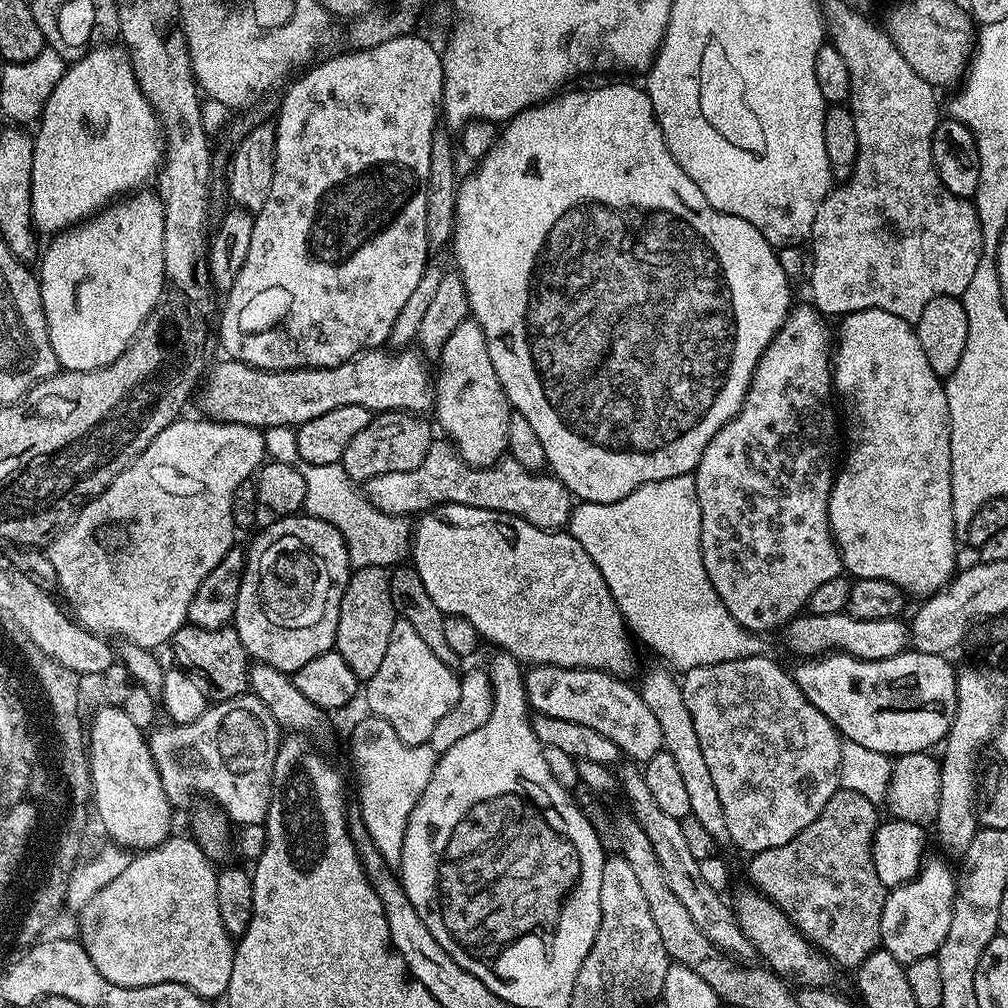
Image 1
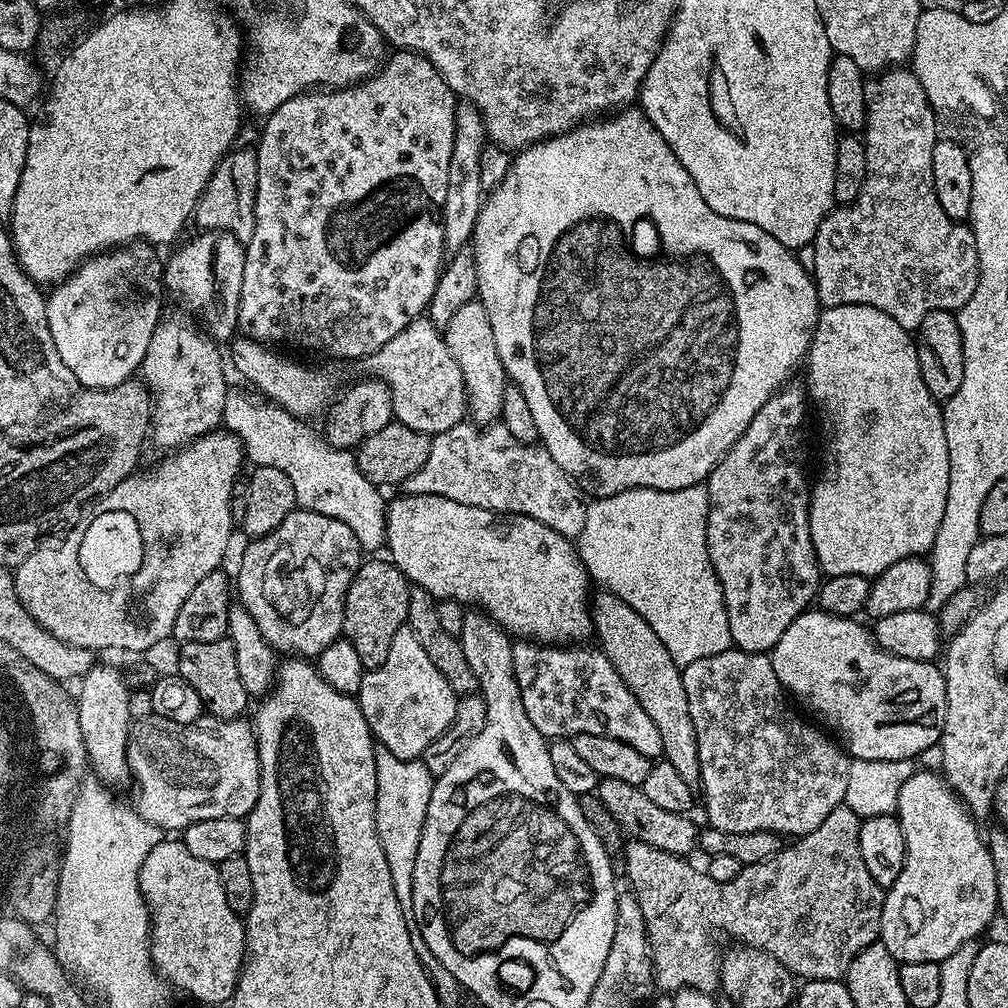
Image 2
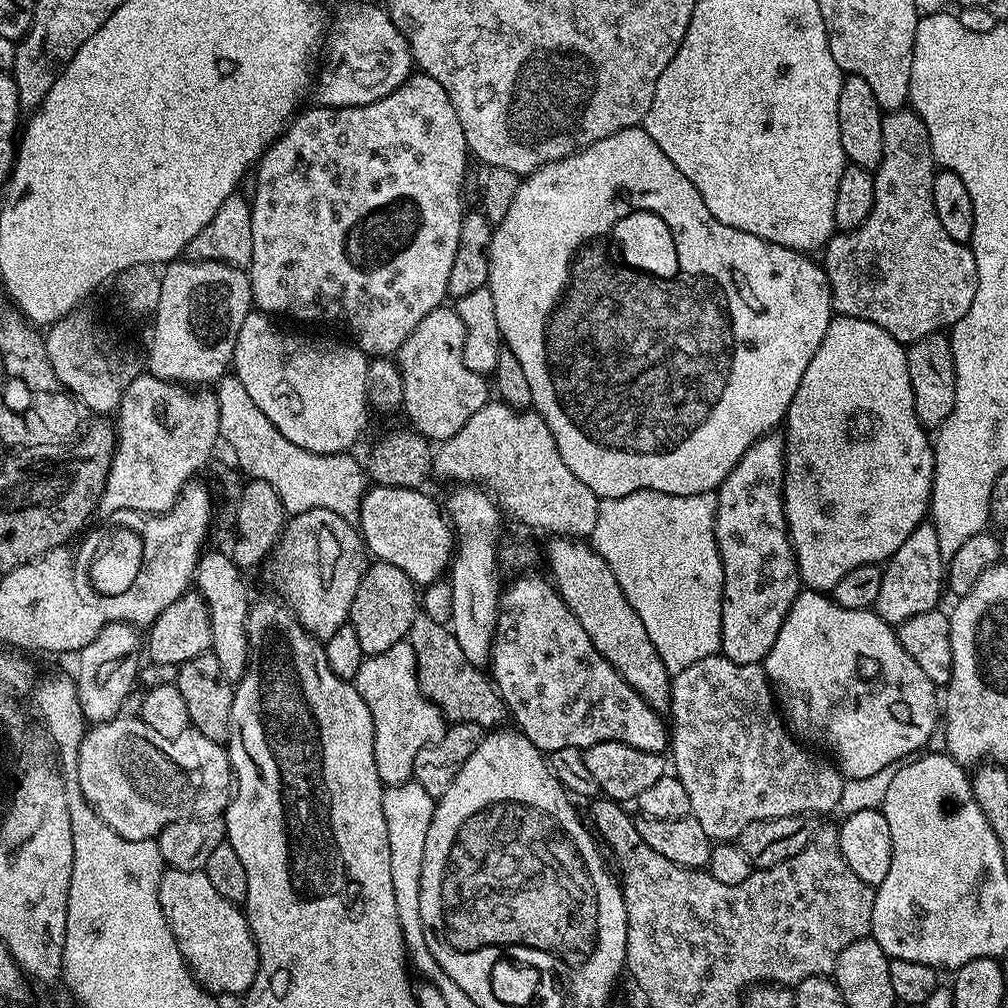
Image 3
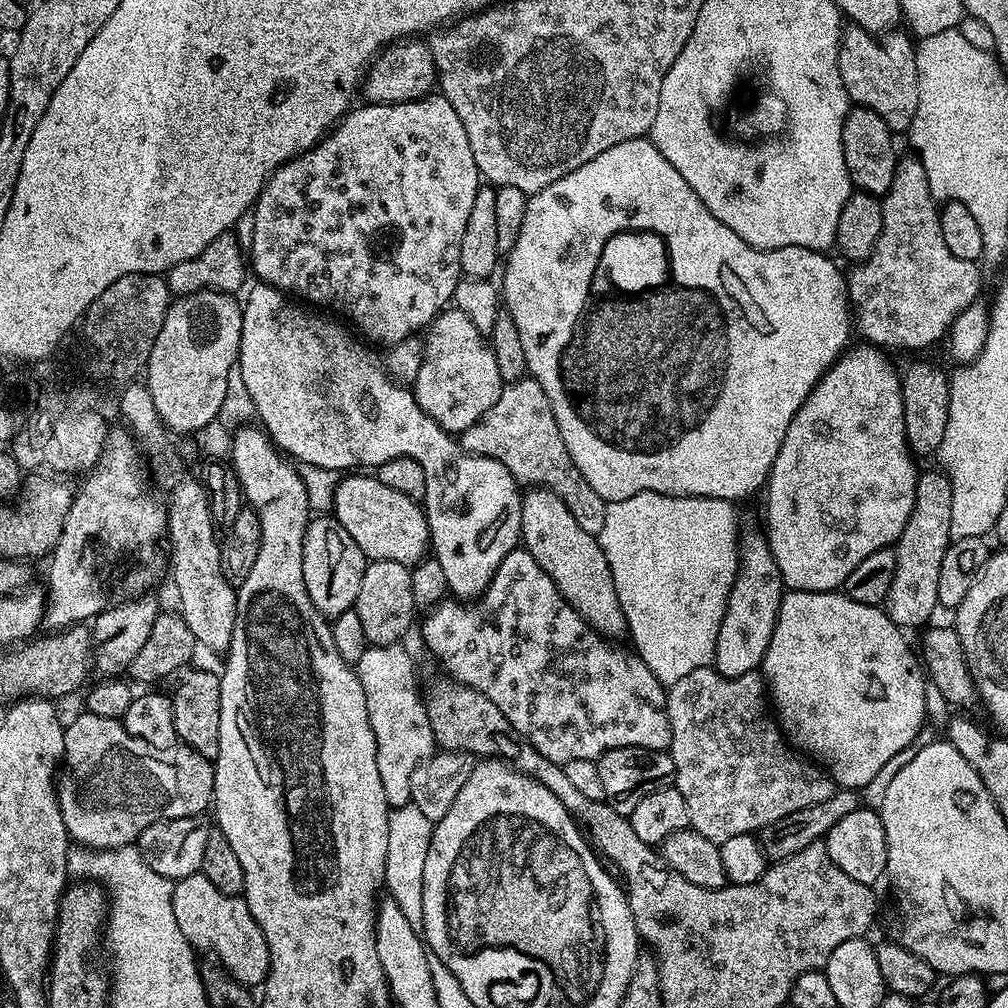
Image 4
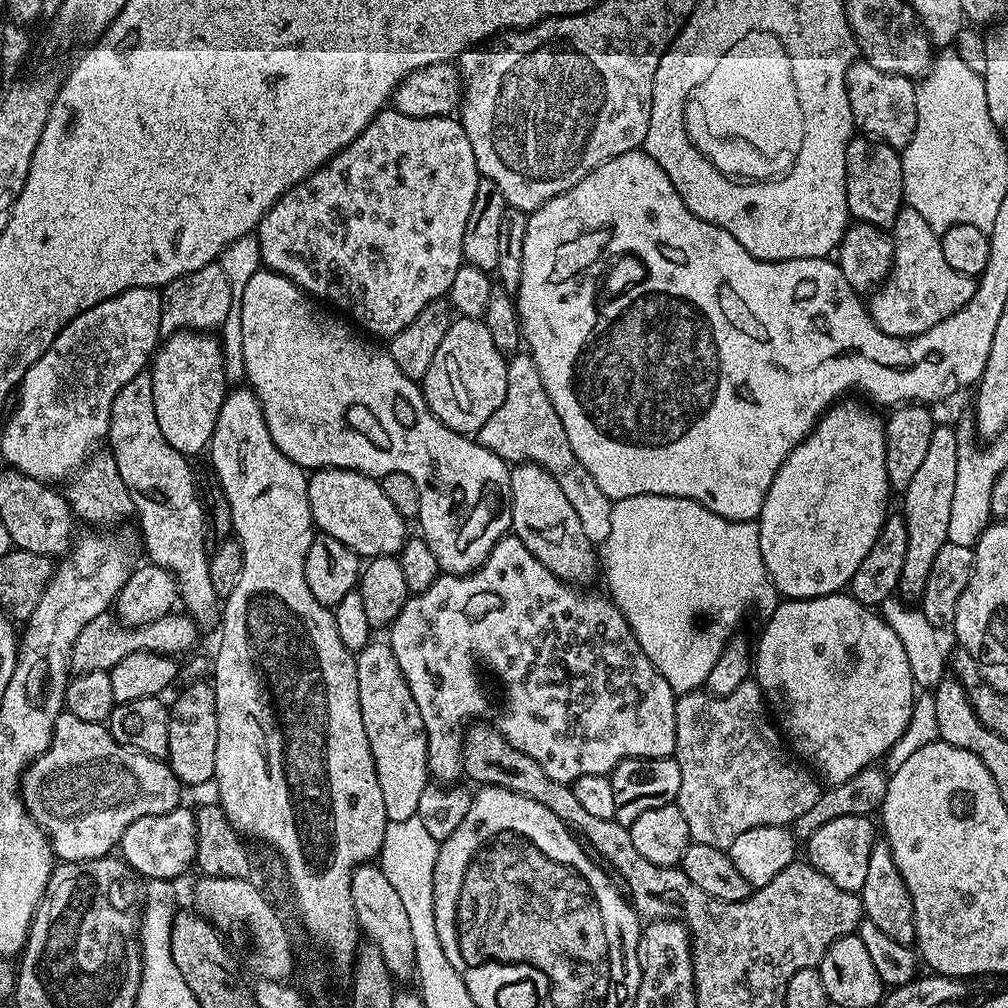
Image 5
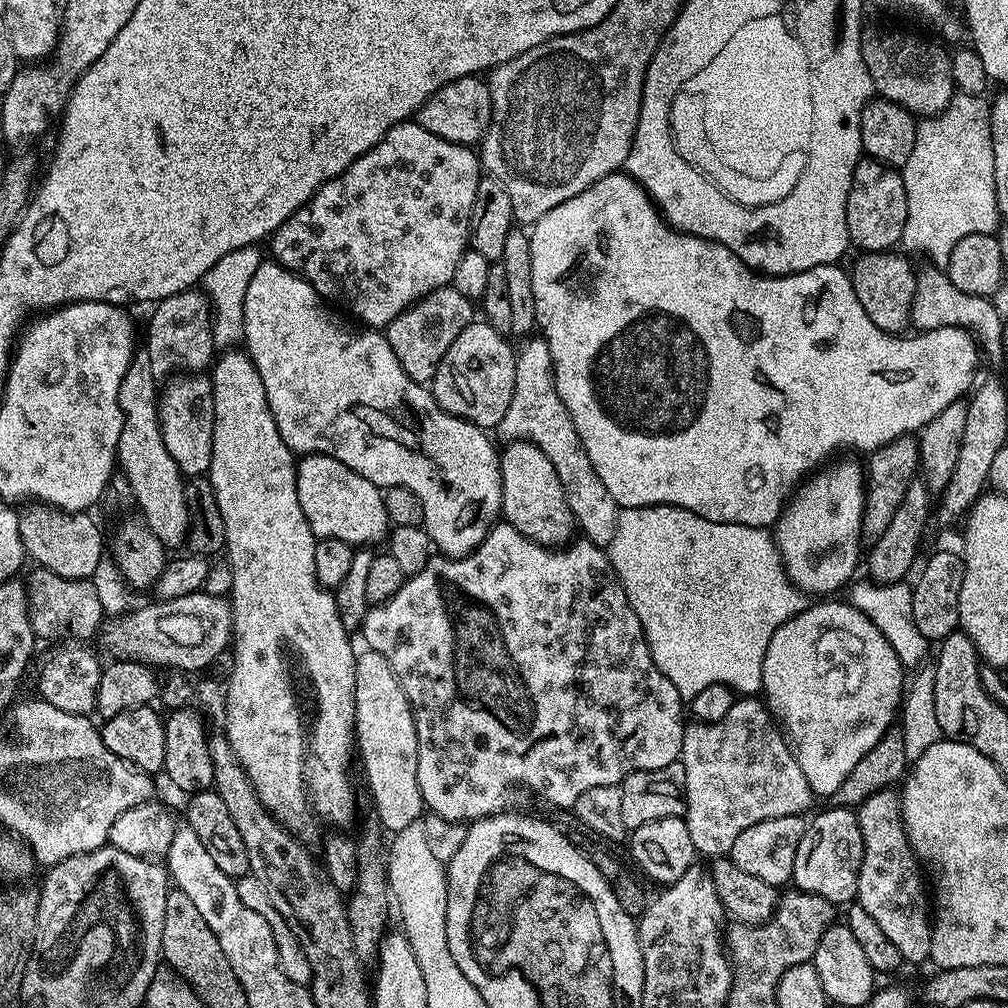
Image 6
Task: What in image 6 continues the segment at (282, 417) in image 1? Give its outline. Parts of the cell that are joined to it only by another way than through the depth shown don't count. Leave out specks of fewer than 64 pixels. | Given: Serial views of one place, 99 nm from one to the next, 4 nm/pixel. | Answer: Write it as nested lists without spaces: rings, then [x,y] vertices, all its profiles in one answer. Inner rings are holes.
[[[486,322],[470,323],[466,330],[462,330],[462,334],[458,334],[458,338],[454,338],[454,343],[450,345],[450,350],[446,350],[430,385],[432,397],[442,410],[452,416],[469,420],[471,424],[485,430],[495,429],[502,422],[502,414],[506,414],[510,407],[510,397],[514,394],[516,352],[508,345],[508,339],[505,333],[494,330],[494,326]]]

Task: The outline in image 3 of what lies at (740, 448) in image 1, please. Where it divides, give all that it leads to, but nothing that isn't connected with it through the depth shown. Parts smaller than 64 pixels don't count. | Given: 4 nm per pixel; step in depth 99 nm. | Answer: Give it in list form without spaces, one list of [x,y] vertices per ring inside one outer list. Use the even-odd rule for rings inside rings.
[[[769,434],[755,440],[715,491],[714,534],[724,575],[720,652],[730,662],[763,665],[770,654],[770,646],[774,646],[778,638],[778,630],[782,630],[782,622],[786,622],[786,614],[790,614],[790,606],[802,591],[796,551],[788,537],[788,523],[784,513],[785,447],[784,437],[780,434]]]

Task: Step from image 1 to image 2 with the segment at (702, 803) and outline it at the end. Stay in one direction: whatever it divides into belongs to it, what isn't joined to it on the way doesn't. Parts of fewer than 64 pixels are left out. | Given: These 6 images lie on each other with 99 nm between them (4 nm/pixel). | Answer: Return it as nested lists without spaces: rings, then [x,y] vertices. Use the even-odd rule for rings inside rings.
[[[600,590],[597,593],[597,596],[595,593],[591,597],[590,607],[594,640],[597,640],[595,643],[598,645],[599,651],[603,652],[605,658],[610,662],[610,666],[614,666],[618,678],[622,678],[626,682],[626,690],[630,690],[630,694],[634,694],[634,698],[638,698],[642,710],[646,710],[650,714],[654,726],[658,726],[658,735],[662,737],[664,743],[663,759],[668,760],[670,766],[674,766],[674,770],[678,770],[678,774],[682,774],[686,783],[695,785],[698,780],[698,765],[696,763],[694,718],[690,718],[688,713],[686,686],[682,686],[680,681],[681,668],[677,664],[673,664],[669,652],[664,649],[662,642],[657,640],[654,630],[650,630],[646,618],[642,618],[638,614],[638,610],[634,610],[626,602],[622,602],[622,598],[618,598],[613,592]]]

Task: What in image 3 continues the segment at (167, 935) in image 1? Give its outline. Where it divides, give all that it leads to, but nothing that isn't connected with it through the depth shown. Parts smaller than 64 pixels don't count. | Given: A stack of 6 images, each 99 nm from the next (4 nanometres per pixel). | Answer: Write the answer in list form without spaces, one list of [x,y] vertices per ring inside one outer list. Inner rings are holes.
[[[168,868],[160,878],[160,905],[166,922],[178,942],[178,950],[184,955],[184,961],[188,963],[188,968],[192,971],[197,984],[213,994],[225,992],[228,996],[239,997],[247,992],[254,982],[254,974],[258,974],[260,959],[256,949],[256,940],[252,937],[247,915],[237,905],[222,898],[218,890],[214,890],[207,874],[203,870],[191,872]]]

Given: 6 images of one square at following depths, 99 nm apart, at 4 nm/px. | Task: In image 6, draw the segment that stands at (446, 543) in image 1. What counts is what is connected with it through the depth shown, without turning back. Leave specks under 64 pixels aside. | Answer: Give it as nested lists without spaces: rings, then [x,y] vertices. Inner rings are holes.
[[[304,456],[296,465],[296,489],[302,514],[320,540],[341,540],[353,546],[372,546],[390,531],[384,492],[342,462],[329,456]]]

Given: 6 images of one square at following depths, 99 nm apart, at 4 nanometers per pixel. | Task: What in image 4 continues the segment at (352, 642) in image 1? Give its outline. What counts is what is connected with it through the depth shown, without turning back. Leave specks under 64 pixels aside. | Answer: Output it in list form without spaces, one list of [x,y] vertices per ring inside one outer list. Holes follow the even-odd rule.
[[[369,560],[362,574],[362,587],[354,609],[362,622],[369,645],[390,646],[399,644],[412,628],[412,619],[418,616],[414,606],[414,593],[410,591],[410,568],[402,562]]]

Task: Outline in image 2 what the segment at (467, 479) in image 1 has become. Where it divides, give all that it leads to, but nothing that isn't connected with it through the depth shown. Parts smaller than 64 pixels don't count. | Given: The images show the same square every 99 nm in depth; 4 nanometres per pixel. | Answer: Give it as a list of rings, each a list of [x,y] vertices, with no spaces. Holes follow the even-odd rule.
[[[461,422],[433,436],[426,466],[406,478],[402,488],[409,496],[434,494],[450,498],[450,502],[462,502],[462,506],[529,516],[569,538],[578,538],[582,526],[586,526],[588,504],[580,485],[568,477],[566,470],[539,443],[522,443],[502,422],[483,426]]]

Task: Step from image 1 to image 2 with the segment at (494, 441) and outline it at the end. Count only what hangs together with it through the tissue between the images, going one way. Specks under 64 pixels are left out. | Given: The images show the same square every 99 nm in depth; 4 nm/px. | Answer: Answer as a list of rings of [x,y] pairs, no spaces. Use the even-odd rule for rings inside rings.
[[[479,299],[466,302],[466,306],[461,306],[455,312],[454,318],[450,318],[442,331],[446,346],[450,346],[450,354],[454,354],[454,362],[458,362],[462,370],[464,389],[468,395],[467,415],[480,426],[499,421],[506,377],[498,358],[498,346],[494,346],[494,330],[490,330],[486,306],[482,306]]]

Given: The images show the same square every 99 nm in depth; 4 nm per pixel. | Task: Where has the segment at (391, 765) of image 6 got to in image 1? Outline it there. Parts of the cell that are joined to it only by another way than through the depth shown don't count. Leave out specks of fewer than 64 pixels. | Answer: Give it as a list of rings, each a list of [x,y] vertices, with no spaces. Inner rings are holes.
[[[398,618],[394,622],[394,631],[390,633],[386,654],[382,657],[382,667],[374,678],[366,682],[362,700],[364,696],[371,715],[394,726],[402,742],[427,744],[434,734],[434,726],[438,726],[439,720],[450,711],[450,706],[458,702],[459,689],[460,676],[434,655],[410,622]]]

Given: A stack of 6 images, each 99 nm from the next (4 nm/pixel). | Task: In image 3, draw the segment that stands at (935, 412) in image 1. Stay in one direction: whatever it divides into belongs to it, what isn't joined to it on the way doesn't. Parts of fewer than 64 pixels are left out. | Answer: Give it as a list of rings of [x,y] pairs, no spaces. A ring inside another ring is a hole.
[[[833,315],[830,326],[826,330],[826,338],[822,338],[822,346],[818,346],[818,350],[814,350],[814,358],[810,358],[810,366],[806,366],[806,374],[802,374],[802,382],[798,382],[798,390],[794,390],[794,398],[790,402],[788,412],[784,415],[782,421],[782,435],[786,445],[784,449],[784,513],[786,514],[786,522],[788,523],[788,537],[792,540],[792,548],[796,551],[796,565],[800,571],[800,583],[805,589],[828,594],[831,593],[834,586],[838,586],[838,582],[842,582],[842,578],[846,578],[846,574],[850,574],[850,570],[854,570],[863,564],[883,565],[896,553],[898,546],[902,546],[902,542],[906,542],[906,538],[910,538],[910,534],[914,534],[914,530],[917,526],[925,523],[926,517],[930,512],[936,453],[934,451],[933,441],[930,439],[929,429],[921,422],[918,418],[918,414],[914,410],[914,390],[910,386],[908,353],[905,345],[899,344],[890,333],[886,330],[882,330],[882,326],[878,326],[874,322],[866,322],[866,318],[850,318],[849,316]]]

